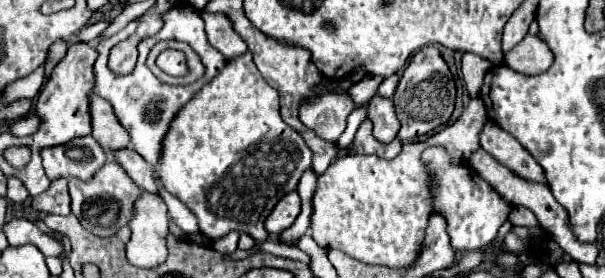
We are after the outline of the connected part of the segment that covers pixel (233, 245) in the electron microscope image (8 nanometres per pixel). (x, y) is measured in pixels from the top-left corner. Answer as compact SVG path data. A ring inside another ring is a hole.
M230 232L224 238L218 238L216 242L212 242L214 249L220 253L233 253L238 247L239 232Z

